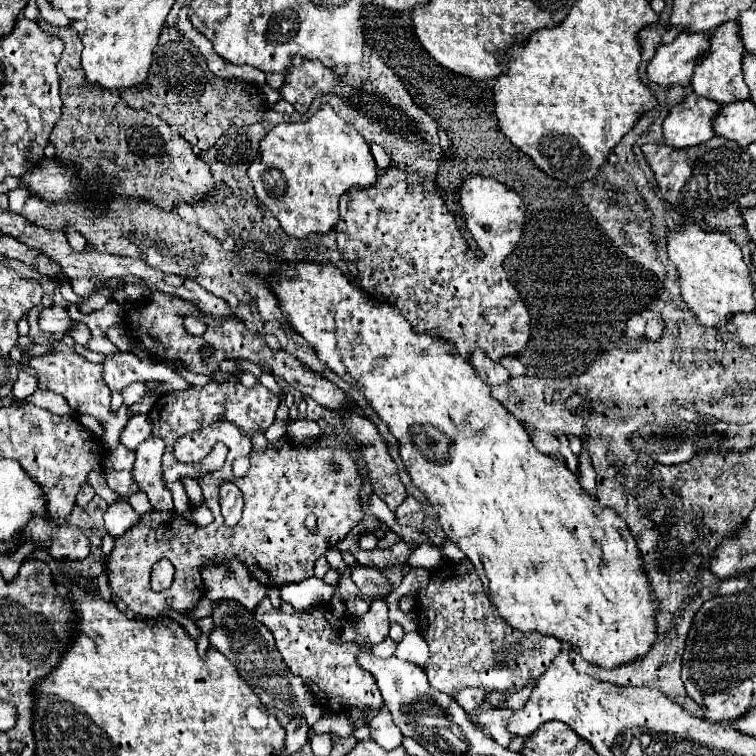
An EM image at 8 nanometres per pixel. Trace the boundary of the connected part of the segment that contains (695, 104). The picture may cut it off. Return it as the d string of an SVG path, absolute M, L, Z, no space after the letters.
M690 94L682 104L674 104L670 114L664 120L664 142L672 148L688 148L688 146L696 146L702 142L708 142L710 138L716 136L712 122L716 118L716 114L720 112L722 104L712 102L708 98L700 98L698 94Z

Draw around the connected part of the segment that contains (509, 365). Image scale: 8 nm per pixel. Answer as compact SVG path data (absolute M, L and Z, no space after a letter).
M506 356L506 358L500 360L500 364L510 372L512 378L516 378L516 376L524 376L524 374L526 374L526 366L518 360L518 356Z

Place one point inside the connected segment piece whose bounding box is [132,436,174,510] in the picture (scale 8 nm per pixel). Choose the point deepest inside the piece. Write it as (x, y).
(147, 473)

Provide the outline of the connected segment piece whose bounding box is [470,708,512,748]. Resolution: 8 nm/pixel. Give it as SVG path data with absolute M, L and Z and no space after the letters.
M486 710L486 712L480 712L480 714L474 714L470 716L472 724L476 724L478 728L482 728L486 734L490 734L500 746L508 748L510 740L512 740L512 734L508 734L508 730L504 730L504 726L508 724L508 718L512 716L510 710Z

